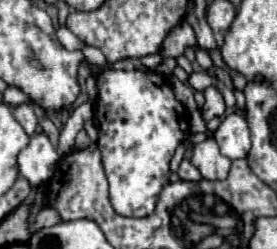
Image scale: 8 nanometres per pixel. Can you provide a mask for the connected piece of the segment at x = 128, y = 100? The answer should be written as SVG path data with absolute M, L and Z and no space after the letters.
M106 70L98 78L98 106L94 118L100 126L98 148L102 152L102 164L110 182L110 202L120 216L148 216L154 212L162 186L170 178L170 160L178 144L188 136L188 116L184 106L176 100L168 80L158 72L148 70Z

